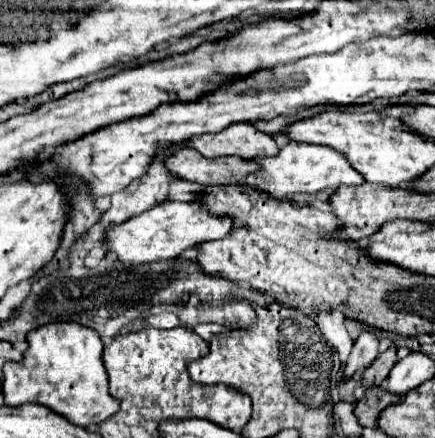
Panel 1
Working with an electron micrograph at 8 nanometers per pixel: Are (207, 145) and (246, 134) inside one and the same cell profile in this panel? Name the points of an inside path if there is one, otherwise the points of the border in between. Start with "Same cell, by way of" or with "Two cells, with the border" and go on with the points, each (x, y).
Same cell, by way of (229, 146)

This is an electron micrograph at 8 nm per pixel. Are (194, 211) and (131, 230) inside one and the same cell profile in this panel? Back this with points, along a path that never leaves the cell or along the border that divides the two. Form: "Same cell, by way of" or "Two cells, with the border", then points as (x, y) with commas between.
Same cell, by way of (137, 232)

